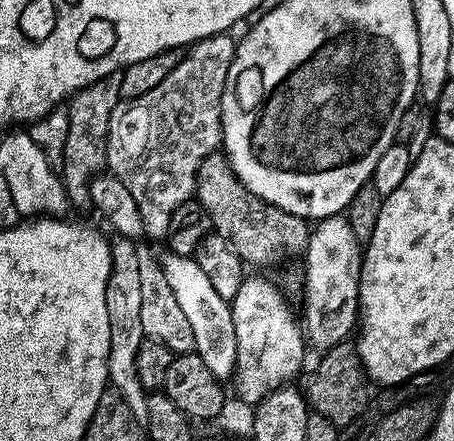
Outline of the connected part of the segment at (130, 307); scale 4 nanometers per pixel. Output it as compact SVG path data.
M122 237L114 238L111 243L111 277L107 281L107 322L111 325L109 382L112 390L123 397L133 416L144 421L147 417L147 392L139 381L139 373L135 373L135 357L139 353L139 345L147 336L143 329L143 317L139 317L143 306L139 261L143 255L142 252L137 252L136 245L138 244L134 240Z

